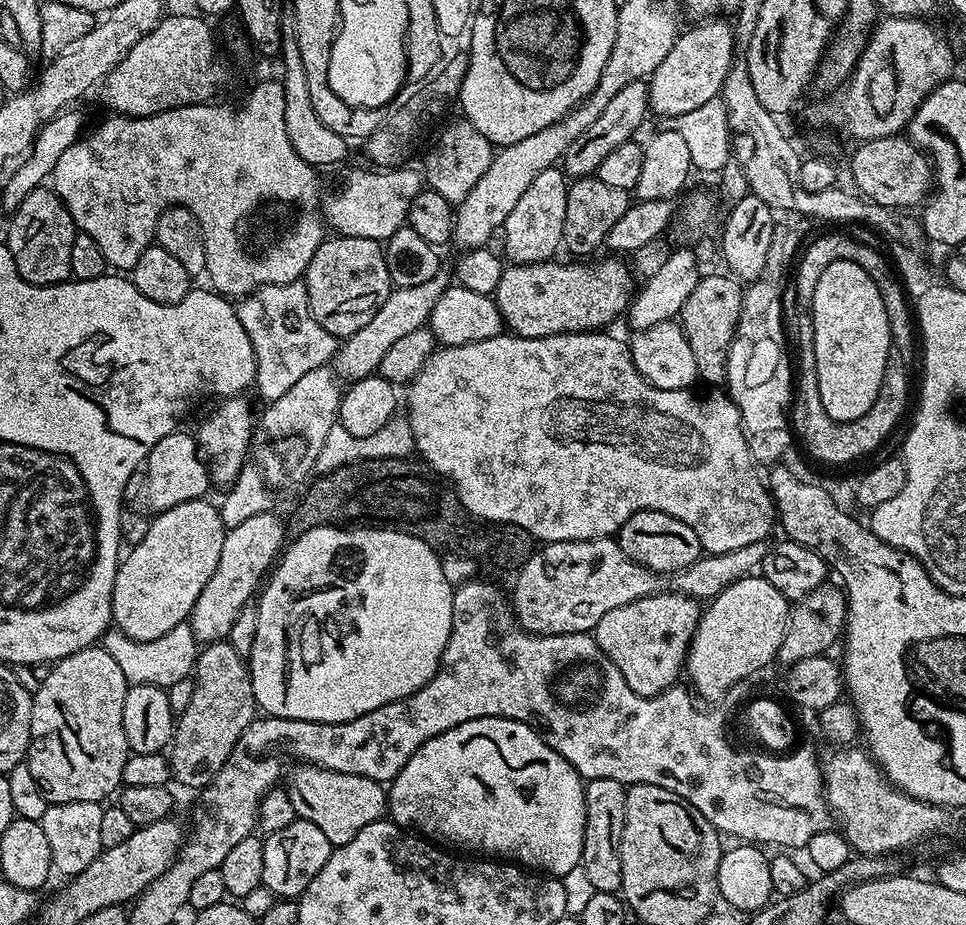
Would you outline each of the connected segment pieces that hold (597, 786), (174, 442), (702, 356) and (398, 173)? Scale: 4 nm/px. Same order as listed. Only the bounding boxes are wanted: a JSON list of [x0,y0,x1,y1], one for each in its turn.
[[580,778,628,892],[143,430,209,514],[678,274,744,385],[322,166,422,242]]

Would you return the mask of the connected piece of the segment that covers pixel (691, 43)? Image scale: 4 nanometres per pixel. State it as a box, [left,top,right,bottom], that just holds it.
[648,18,735,118]

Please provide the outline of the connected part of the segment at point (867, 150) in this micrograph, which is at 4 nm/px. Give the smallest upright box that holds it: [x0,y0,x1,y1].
[850,135,934,210]

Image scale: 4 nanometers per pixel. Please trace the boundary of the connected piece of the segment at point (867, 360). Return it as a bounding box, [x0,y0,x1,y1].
[810,262,894,424]

